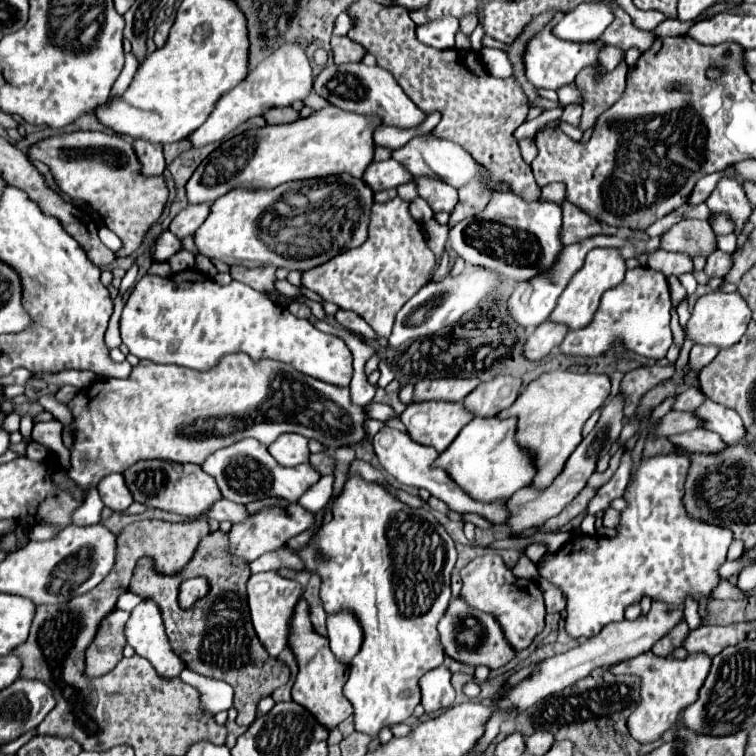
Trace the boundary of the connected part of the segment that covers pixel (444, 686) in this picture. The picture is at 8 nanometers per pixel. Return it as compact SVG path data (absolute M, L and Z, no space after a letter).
M440 665L436 669L430 669L422 679L420 679L420 689L422 689L422 705L426 713L432 713L442 707L450 707L454 703L454 687L450 683L450 669Z

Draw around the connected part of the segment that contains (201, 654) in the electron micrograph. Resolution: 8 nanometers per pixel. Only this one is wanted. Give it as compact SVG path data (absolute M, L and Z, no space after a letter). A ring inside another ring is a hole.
M214 531L204 537L202 545L198 545L198 553L194 553L192 561L186 565L186 569L182 569L182 573L174 577L160 575L152 569L150 559L142 559L136 563L128 587L132 593L140 595L142 599L152 599L160 607L170 645L192 671L232 685L238 725L250 725L258 715L260 699L286 685L290 677L288 667L282 661L270 657L256 637L246 603L248 577L250 569L246 561L234 561L234 557L226 557L226 533ZM190 577L208 579L210 591L208 595L200 597L192 609L182 609L178 603L178 589L182 581Z

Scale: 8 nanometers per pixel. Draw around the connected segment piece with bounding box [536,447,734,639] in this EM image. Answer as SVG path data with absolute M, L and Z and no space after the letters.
M674 447L674 451L666 455L654 455L654 457L642 455L640 465L636 467L624 491L626 509L620 511L620 521L616 525L618 535L598 539L591 539L589 535L578 535L576 539L576 535L572 535L562 549L544 555L536 563L540 577L560 587L566 597L566 611L568 611L566 633L572 639L580 637L590 639L598 635L604 625L622 621L626 607L638 605L644 595L648 595L652 601L666 603L670 611L684 611L686 597L692 597L696 603L700 603L702 599L704 601L712 599L712 591L722 581L718 569L726 561L726 553L730 543L734 541L734 535L726 527L704 523L686 513L682 497L690 467L692 459L682 447Z

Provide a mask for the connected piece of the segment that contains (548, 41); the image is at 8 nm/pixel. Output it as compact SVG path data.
M548 29L536 33L524 51L524 69L526 69L526 79L534 85L534 87L544 87L544 89L554 89L558 91L560 87L566 87L574 81L574 77L578 75L580 69L584 69L586 65L594 65L596 63L596 55L598 49L602 47L602 41L594 41L594 43L572 43L572 41L562 41L558 37L554 37Z

